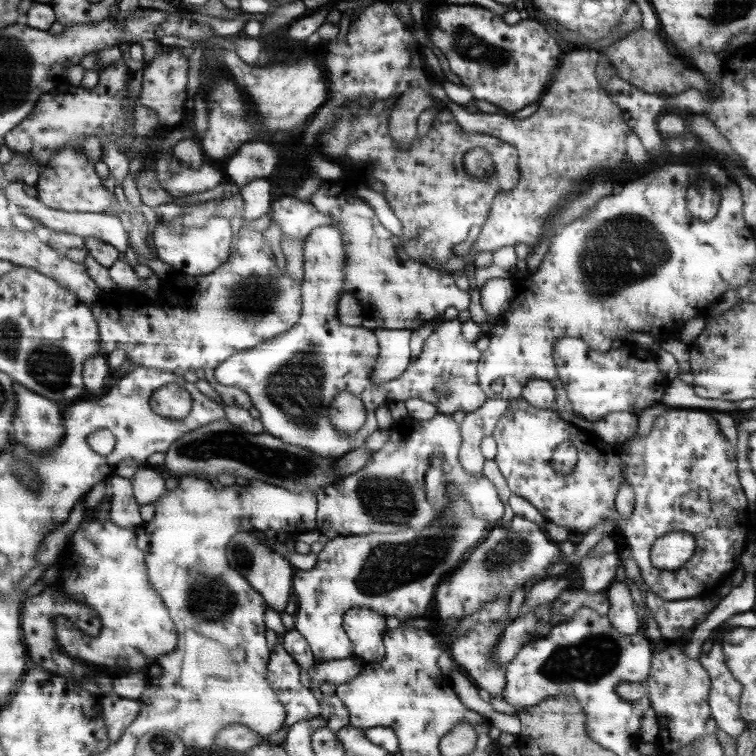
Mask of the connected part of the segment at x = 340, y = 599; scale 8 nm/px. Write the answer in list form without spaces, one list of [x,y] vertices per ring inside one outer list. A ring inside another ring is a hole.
[[[459,485],[451,486],[451,496],[452,503],[448,504],[447,508],[444,506],[443,515],[439,516],[438,520],[434,523],[428,524],[428,527],[423,530],[407,529],[403,532],[394,533],[373,533],[370,535],[360,535],[360,536],[339,536],[336,539],[330,539],[325,545],[325,549],[318,554],[317,562],[315,566],[310,570],[297,570],[295,574],[294,584],[292,591],[298,596],[297,600],[297,610],[296,610],[296,622],[294,623],[295,629],[306,638],[310,648],[313,652],[313,657],[315,660],[322,659],[344,659],[355,656],[355,645],[352,644],[351,638],[347,636],[347,631],[343,628],[343,616],[351,608],[362,606],[364,608],[374,609],[376,612],[383,614],[384,616],[396,616],[400,621],[406,621],[410,618],[423,617],[426,609],[430,606],[432,598],[435,598],[435,593],[438,591],[442,580],[448,578],[452,571],[464,563],[467,556],[474,551],[487,536],[491,533],[492,527],[487,520],[479,520],[476,518],[472,511],[472,508],[466,501],[464,501],[462,492],[460,492]]]

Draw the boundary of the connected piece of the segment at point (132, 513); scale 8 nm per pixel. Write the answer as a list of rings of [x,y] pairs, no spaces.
[[[112,474],[110,477],[110,518],[121,528],[136,530],[143,524],[141,506],[136,501],[132,482],[127,478]]]

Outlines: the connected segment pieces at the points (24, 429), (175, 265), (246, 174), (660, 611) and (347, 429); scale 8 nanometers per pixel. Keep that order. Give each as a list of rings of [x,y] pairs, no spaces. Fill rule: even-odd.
[[[12,380],[12,387],[20,394],[18,410],[12,420],[14,440],[36,454],[54,450],[66,432],[60,408],[39,393],[30,392],[16,380]]]
[[[212,216],[202,228],[190,228],[186,232],[176,232],[172,226],[159,221],[152,232],[156,254],[160,260],[169,264],[178,275],[200,276],[214,272],[220,264],[230,258],[232,228],[230,222],[222,216]]]
[[[247,142],[233,154],[224,168],[225,180],[237,181],[239,187],[252,180],[266,179],[278,164],[278,150],[262,142]]]
[[[652,591],[646,592],[645,604],[661,630],[665,642],[674,642],[706,616],[714,604],[709,597],[690,600],[664,600]]]
[[[342,391],[328,407],[328,417],[332,424],[343,434],[354,434],[363,427],[367,420],[367,409],[364,408],[363,400],[351,392]]]

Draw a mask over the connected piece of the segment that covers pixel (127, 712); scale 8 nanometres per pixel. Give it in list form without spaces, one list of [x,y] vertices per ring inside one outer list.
[[[115,693],[105,694],[102,696],[102,700],[111,742],[116,744],[124,731],[136,720],[143,704],[139,700],[123,698]]]

